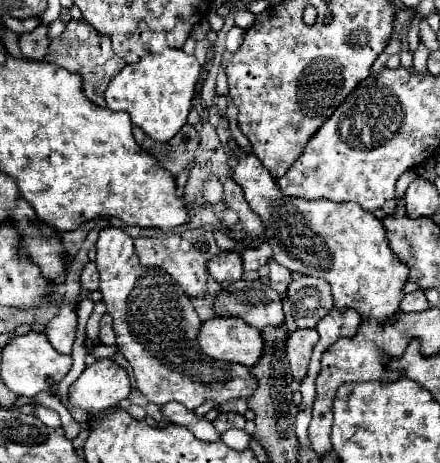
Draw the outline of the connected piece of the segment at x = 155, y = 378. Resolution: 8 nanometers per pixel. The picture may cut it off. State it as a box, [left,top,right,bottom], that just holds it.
[95,227,255,411]

